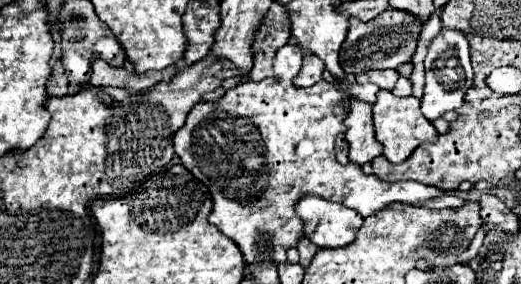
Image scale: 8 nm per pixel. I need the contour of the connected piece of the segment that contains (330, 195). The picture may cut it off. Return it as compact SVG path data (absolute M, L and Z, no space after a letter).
M285 45L275 53L273 59L273 77L267 77L259 83L245 81L237 87L229 89L215 103L197 103L189 115L185 125L175 133L173 147L181 165L189 169L199 181L207 185L213 197L213 213L209 221L229 239L237 243L247 265L269 259L275 263L285 263L285 251L295 247L299 237L303 235L303 223L299 221L293 201L303 195L319 195L327 201L341 203L349 209L359 211L363 217L375 215L383 207L391 203L423 203L435 197L447 195L445 189L435 189L431 185L419 185L417 181L399 181L395 185L387 185L379 181L375 175L365 175L357 165L341 165L335 159L335 137L345 133L343 117L347 115L343 109L343 97L337 87L327 81L319 81L313 87L299 89L293 85L293 79L301 71L303 53L297 45Z

